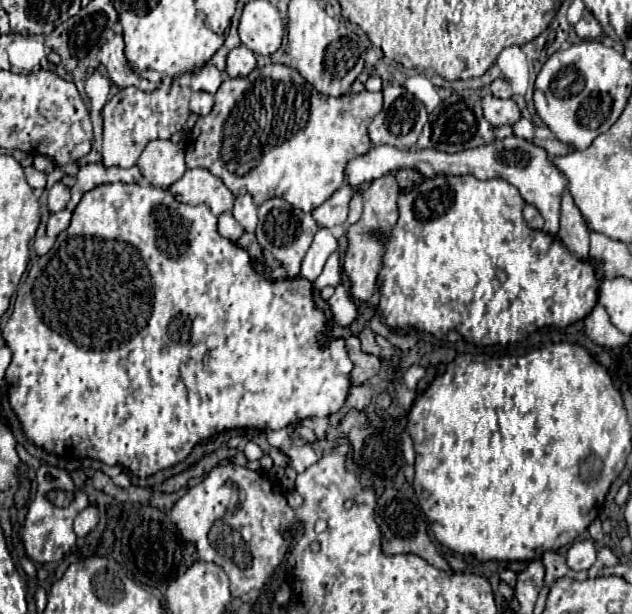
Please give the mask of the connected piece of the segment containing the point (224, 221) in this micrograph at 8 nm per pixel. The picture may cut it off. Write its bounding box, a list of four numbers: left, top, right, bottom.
[217,213,243,241]

